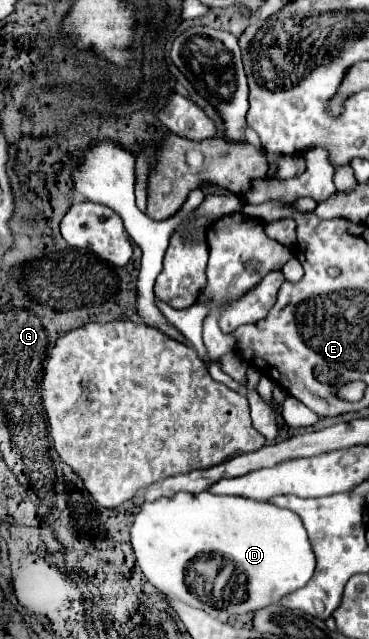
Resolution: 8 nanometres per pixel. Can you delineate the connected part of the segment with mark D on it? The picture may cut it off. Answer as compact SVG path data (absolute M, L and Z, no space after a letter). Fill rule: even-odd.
M177 492L171 498L163 496L155 502L143 502L131 524L131 548L137 566L157 590L161 590L167 596L175 596L193 608L201 608L213 616L217 616L219 612L227 612L231 616L247 614L255 612L255 608L265 608L265 604L279 602L281 596L305 586L315 570L315 554L301 518L295 512L277 508L271 502L251 500L245 496L217 496L211 492L199 492L199 494ZM197 552L225 552L225 558L229 560L229 570L233 566L229 580L213 584L205 582L207 588L203 592L195 588L195 584L191 584L187 578L185 560L193 560Z

